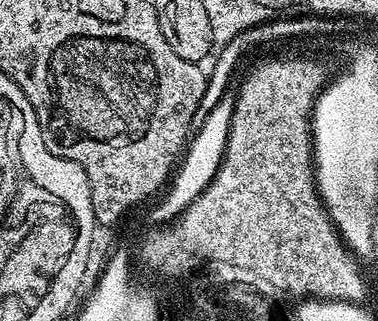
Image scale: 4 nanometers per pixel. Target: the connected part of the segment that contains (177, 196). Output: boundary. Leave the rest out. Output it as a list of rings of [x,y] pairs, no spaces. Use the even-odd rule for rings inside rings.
[[[224,96],[213,106],[209,112],[203,126],[192,135],[188,141],[184,154],[182,155],[178,170],[160,199],[163,208],[152,207],[150,209],[152,223],[166,224],[174,221],[197,195],[215,178],[219,171],[220,164],[223,162],[224,152],[227,150],[228,134],[231,131],[232,114],[235,111],[235,99],[231,96]]]

